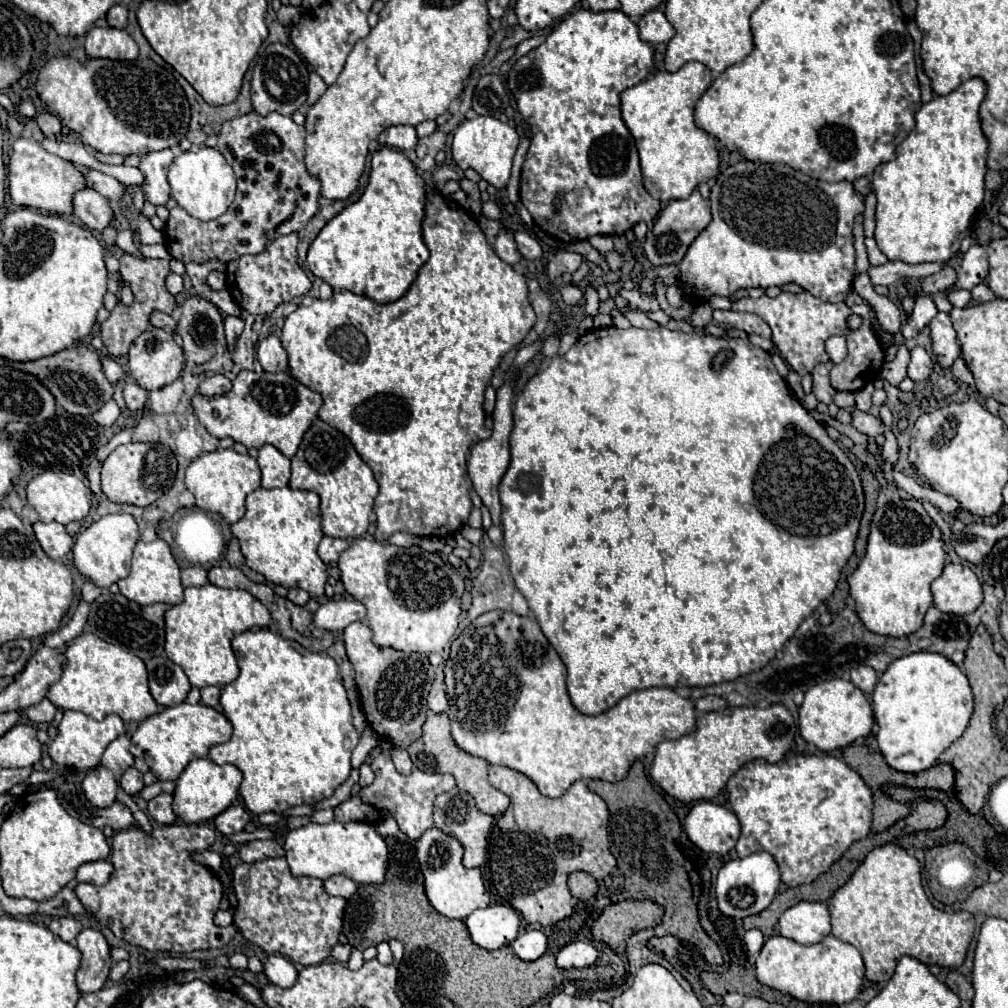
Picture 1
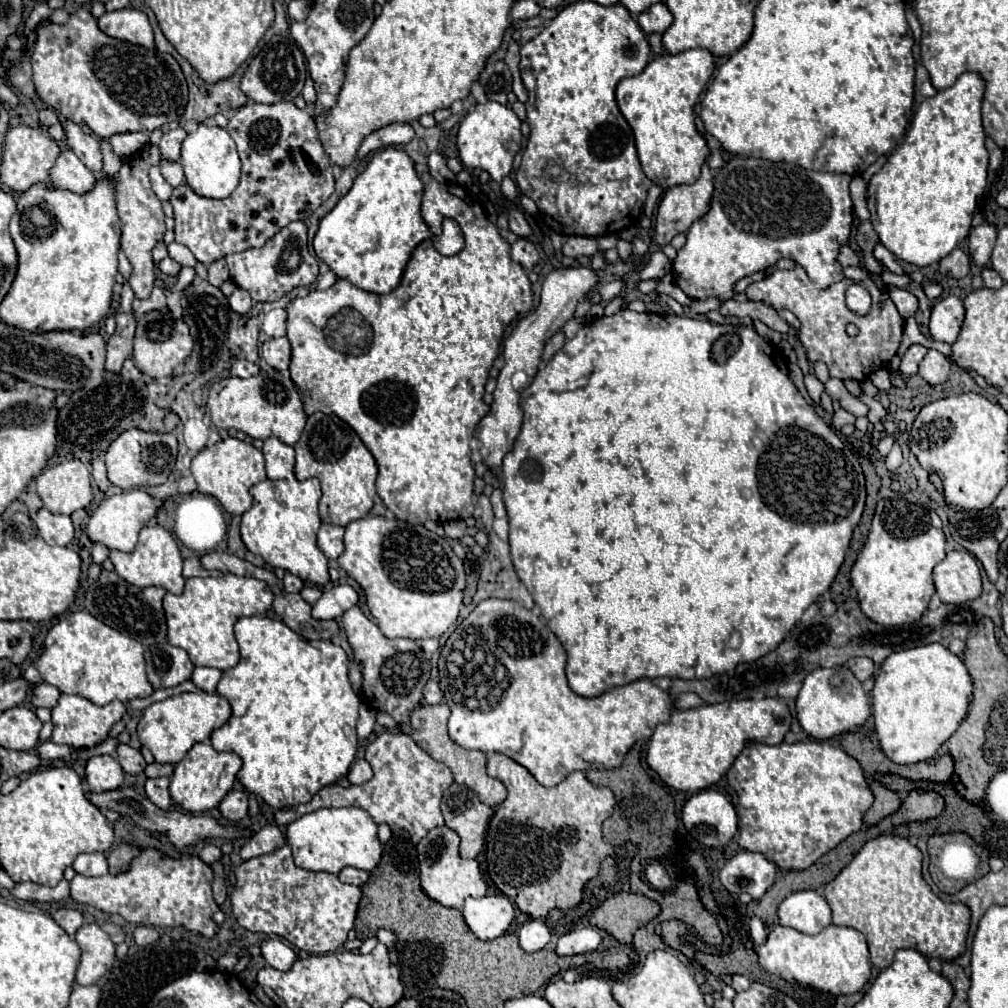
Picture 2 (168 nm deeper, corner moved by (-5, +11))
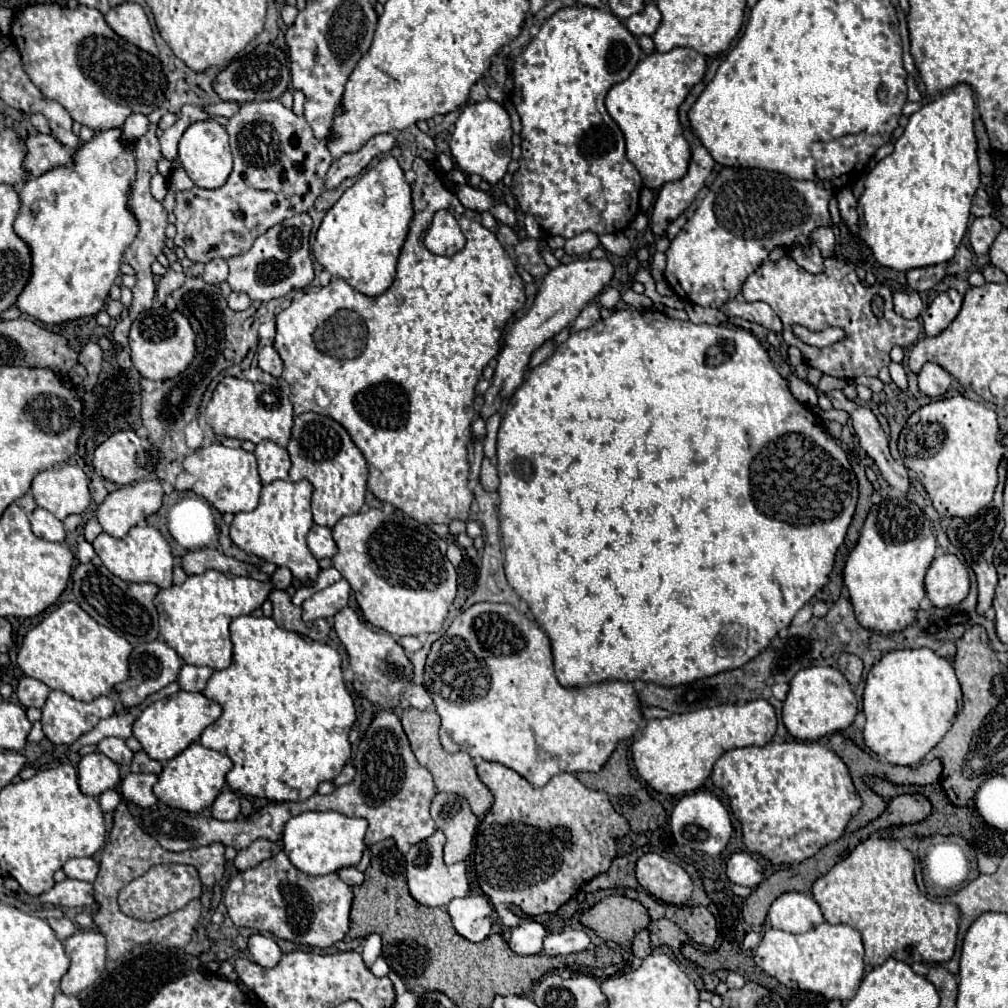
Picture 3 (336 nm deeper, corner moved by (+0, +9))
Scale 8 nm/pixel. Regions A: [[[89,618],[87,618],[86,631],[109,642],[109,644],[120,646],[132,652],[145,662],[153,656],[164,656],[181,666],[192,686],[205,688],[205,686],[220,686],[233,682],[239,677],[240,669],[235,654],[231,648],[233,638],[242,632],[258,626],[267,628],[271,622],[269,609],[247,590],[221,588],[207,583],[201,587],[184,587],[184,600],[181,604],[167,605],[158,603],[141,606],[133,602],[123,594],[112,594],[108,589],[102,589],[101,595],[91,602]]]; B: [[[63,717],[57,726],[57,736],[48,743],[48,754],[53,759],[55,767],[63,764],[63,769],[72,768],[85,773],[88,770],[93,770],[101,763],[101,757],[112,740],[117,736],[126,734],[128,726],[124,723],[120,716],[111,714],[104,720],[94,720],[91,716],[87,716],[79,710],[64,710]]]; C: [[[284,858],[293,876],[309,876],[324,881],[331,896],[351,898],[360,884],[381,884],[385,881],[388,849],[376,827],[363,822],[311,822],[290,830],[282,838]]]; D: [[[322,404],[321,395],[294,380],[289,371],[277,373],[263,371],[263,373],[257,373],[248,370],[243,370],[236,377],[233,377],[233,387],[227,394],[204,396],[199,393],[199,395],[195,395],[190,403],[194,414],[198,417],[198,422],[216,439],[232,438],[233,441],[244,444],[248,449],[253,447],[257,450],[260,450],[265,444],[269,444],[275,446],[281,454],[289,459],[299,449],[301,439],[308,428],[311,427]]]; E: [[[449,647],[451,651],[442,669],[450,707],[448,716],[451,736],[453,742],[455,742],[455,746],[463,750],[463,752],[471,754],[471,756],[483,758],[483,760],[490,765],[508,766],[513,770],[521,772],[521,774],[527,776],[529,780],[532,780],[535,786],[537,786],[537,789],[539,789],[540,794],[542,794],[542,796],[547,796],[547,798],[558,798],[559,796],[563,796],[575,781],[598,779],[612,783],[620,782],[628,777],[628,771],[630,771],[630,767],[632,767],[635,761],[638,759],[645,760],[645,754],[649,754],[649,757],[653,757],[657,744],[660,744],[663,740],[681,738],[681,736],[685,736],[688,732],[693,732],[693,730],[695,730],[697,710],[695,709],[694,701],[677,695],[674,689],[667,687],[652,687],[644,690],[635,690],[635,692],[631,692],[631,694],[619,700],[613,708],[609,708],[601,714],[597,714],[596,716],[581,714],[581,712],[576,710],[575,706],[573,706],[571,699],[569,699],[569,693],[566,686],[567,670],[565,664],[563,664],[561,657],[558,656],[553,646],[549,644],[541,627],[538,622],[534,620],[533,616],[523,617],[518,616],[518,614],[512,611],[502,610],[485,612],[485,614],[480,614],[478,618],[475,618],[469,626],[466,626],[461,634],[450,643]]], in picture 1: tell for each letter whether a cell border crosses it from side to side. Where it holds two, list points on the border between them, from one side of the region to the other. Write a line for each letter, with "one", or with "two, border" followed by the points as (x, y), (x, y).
A: two, border (170, 606), (163, 615), (163, 649), (166, 654)
B: one
C: two, border (324, 881), (331, 875), (341, 874), (350, 877), (358, 884)
D: one
E: one

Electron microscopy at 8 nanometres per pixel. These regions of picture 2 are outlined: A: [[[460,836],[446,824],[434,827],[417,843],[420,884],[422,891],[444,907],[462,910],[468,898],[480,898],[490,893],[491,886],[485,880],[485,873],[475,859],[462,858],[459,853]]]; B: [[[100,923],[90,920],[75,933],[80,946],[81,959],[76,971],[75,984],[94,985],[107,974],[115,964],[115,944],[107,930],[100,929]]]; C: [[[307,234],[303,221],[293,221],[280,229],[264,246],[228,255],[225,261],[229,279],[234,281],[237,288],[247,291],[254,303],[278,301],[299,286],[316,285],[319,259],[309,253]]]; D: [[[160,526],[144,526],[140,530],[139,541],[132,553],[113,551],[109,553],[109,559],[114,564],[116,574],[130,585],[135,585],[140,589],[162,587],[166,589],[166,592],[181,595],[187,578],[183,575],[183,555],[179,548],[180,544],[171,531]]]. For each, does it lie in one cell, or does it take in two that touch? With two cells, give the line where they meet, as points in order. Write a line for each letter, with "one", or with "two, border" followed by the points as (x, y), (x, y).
A: one
B: one
C: one
D: one

